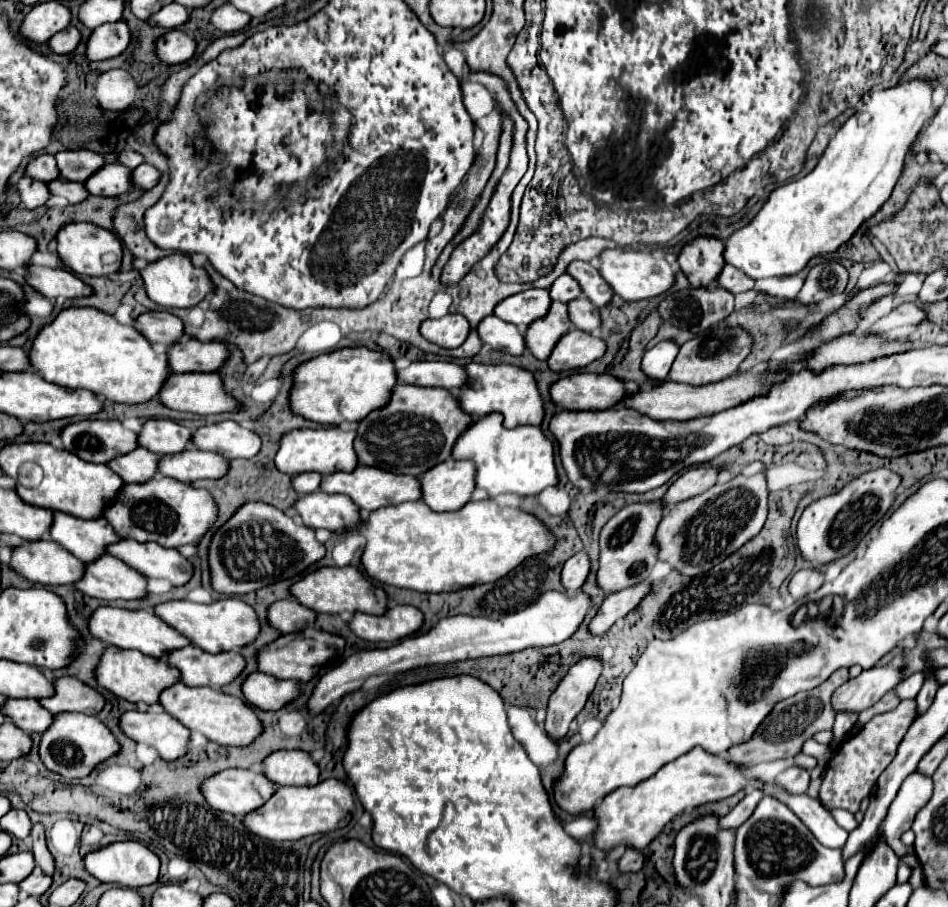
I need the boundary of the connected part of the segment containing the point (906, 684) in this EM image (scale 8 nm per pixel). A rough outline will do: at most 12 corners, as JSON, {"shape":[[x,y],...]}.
{"shape":[[912,674],[896,692],[904,698],[914,698],[922,688],[926,674]]}

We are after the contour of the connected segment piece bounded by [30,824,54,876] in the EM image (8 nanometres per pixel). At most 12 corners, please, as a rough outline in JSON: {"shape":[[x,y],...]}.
{"shape":[[34,824],[32,856],[44,874],[54,874],[42,824]]}

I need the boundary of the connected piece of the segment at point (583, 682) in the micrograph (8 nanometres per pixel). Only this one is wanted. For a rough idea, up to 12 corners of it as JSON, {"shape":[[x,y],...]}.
{"shape":[[582,658],[548,700],[546,732],[568,734],[596,686],[602,660]]}

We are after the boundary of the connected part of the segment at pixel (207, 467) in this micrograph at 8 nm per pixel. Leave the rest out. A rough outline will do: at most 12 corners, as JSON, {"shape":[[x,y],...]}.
{"shape":[[198,448],[162,454],[158,474],[180,482],[224,476],[226,460]]}

